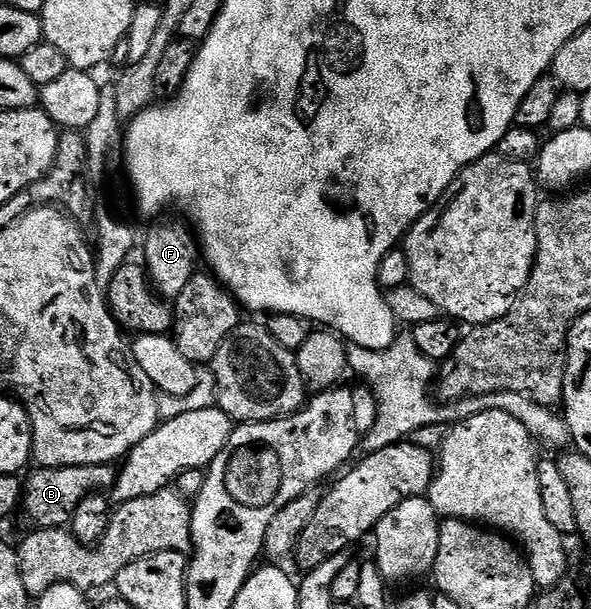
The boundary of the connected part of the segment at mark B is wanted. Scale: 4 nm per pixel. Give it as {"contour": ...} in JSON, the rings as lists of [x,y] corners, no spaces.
{"contour":[[[113,465],[104,466],[52,466],[35,469],[35,474],[25,479],[21,509],[26,510],[26,518],[31,527],[43,530],[66,528],[76,512],[80,500],[90,494],[110,492],[118,479],[119,471]]]}

